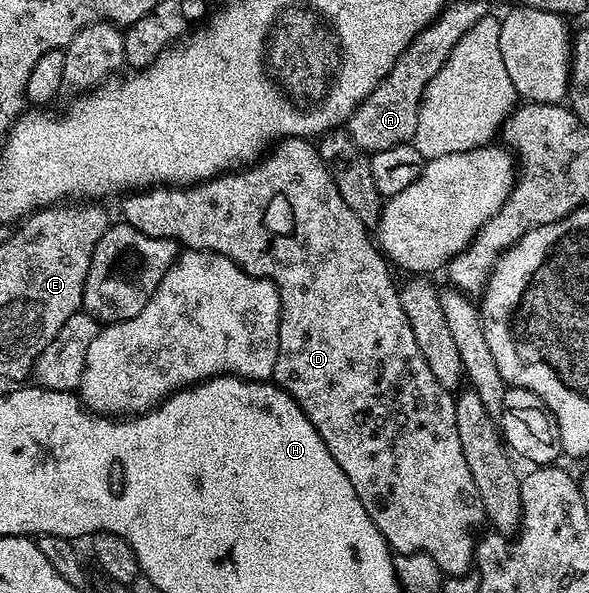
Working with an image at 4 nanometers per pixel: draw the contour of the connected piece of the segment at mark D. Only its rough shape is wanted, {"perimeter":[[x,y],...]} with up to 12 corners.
{"perimeter":[[319,148],[123,224],[280,296],[271,380],[397,554],[486,518],[453,394]]}

